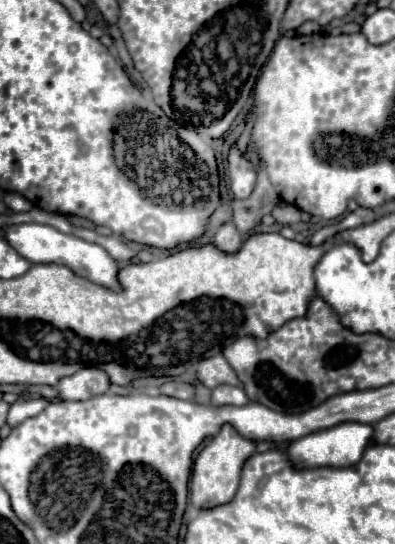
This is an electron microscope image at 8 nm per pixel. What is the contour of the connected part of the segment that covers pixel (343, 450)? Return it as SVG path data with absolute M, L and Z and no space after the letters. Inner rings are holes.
M342 422L290 442L286 448L286 456L290 458L290 462L294 462L294 466L354 466L354 462L362 458L366 446L372 442L372 434L374 428L370 424Z

